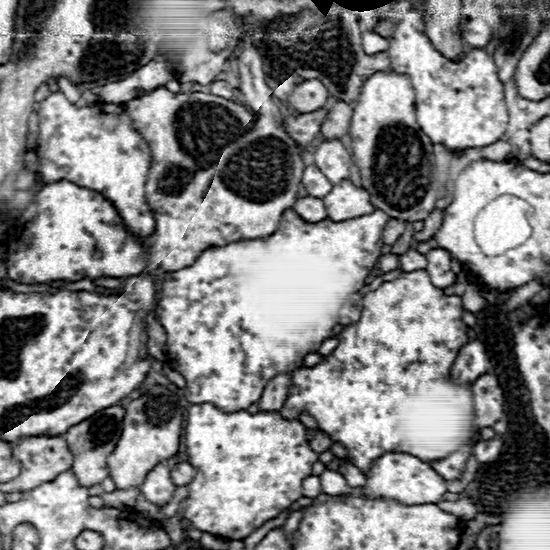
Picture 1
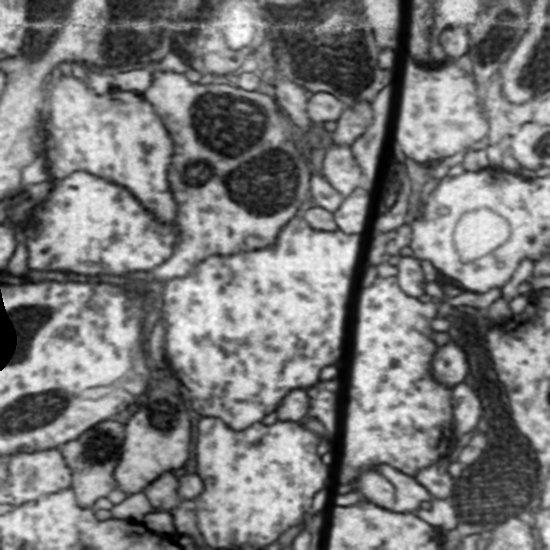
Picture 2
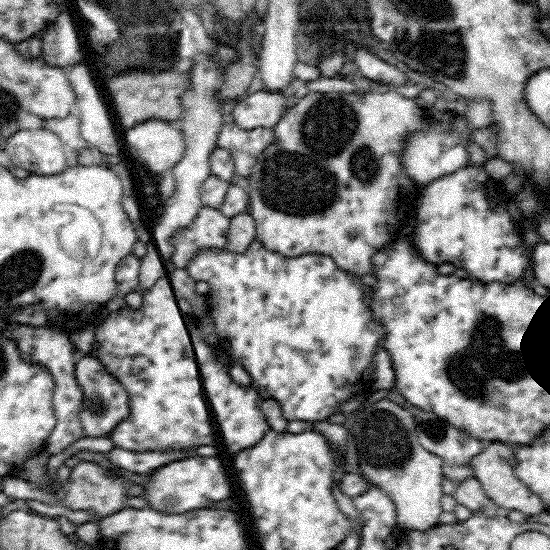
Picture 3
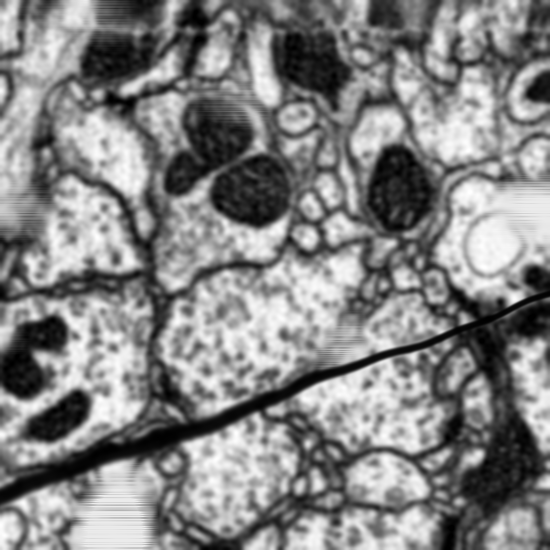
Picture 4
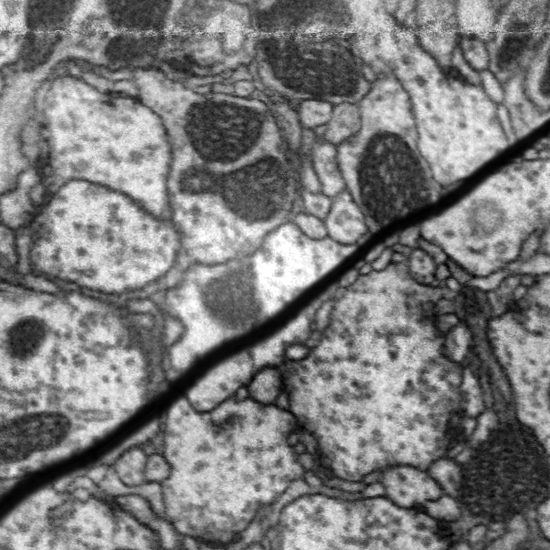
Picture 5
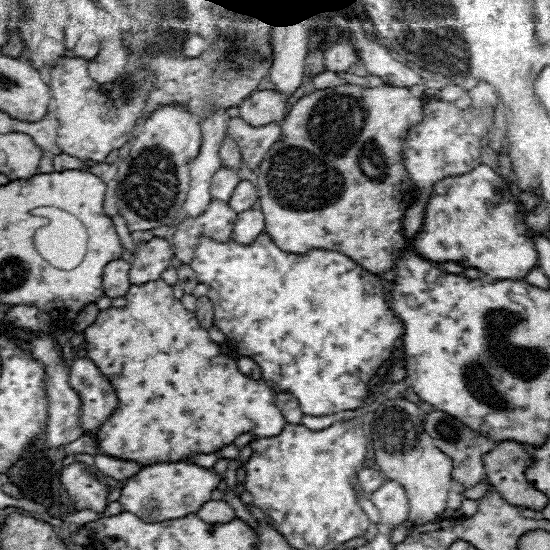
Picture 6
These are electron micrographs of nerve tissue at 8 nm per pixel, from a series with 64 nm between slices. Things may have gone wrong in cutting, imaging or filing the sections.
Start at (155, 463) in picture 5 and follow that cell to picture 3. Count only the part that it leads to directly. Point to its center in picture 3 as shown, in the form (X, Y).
(352, 486)

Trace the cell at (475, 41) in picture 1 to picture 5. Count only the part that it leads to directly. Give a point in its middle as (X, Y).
(475, 53)

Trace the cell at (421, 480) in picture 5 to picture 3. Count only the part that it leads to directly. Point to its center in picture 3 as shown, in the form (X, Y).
(184, 486)

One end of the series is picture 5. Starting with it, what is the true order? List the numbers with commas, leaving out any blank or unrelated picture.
5, 2, 1, 4, 6, 3

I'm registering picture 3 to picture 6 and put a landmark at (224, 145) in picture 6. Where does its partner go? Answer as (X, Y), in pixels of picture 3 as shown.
(213, 149)

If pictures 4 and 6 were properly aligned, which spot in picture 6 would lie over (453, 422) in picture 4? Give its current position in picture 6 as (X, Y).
(92, 433)

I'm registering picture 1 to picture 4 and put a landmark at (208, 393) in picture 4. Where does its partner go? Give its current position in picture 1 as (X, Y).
(209, 361)

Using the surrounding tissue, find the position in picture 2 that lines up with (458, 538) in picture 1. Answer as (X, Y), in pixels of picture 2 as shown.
(439, 547)

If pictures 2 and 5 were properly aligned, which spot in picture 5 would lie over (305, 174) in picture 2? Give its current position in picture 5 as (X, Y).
(294, 180)

